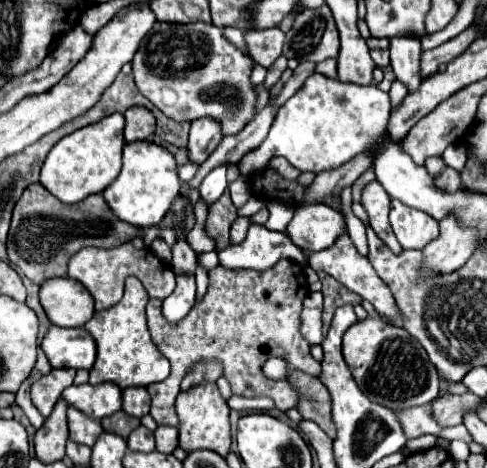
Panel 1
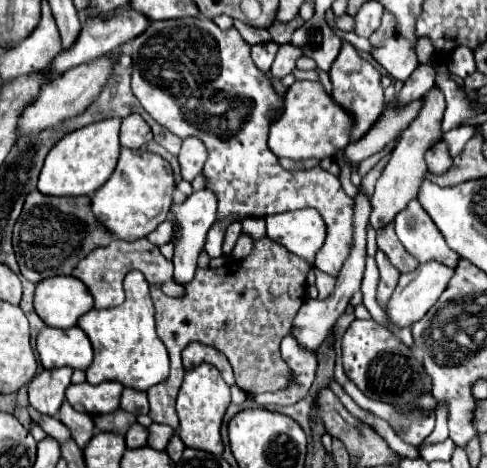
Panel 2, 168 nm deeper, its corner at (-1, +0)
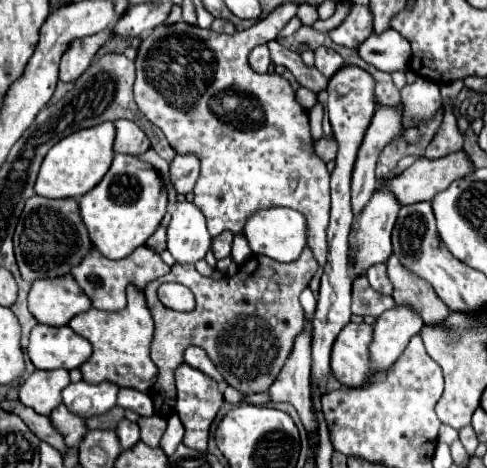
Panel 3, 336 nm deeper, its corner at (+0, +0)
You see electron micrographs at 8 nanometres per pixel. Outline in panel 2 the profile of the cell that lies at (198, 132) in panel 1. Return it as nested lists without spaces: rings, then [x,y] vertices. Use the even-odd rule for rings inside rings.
[[[185,139],[183,147],[179,151],[179,167],[181,167],[181,177],[185,181],[193,181],[205,165],[207,159],[207,149],[203,149],[203,141],[199,139]]]

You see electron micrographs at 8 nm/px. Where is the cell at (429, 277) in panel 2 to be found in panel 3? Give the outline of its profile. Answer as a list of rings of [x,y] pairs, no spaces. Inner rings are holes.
[[[396,305],[382,313],[374,323],[374,341],[370,345],[372,369],[382,373],[392,367],[406,349],[410,337],[416,335],[422,325],[424,321],[412,305]]]

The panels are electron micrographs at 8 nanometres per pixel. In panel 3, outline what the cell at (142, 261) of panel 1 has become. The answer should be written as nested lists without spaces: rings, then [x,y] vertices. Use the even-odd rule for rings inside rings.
[[[142,245],[142,247],[134,249],[128,257],[116,259],[116,261],[108,259],[108,257],[100,255],[96,249],[92,249],[86,255],[86,259],[72,269],[72,275],[78,281],[78,285],[82,287],[82,291],[90,297],[94,309],[120,311],[126,307],[126,285],[128,283],[134,283],[136,287],[144,289],[146,283],[166,275],[168,271],[170,271],[170,267],[160,259],[160,255],[154,253],[154,249],[150,249],[148,245]]]

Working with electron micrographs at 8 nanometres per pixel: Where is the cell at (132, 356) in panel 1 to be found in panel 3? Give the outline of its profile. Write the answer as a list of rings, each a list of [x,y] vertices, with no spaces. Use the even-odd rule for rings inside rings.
[[[128,285],[128,305],[122,311],[108,313],[90,309],[76,315],[70,321],[70,327],[86,337],[92,343],[92,357],[86,365],[80,367],[86,383],[104,383],[110,381],[118,387],[130,387],[136,391],[150,391],[156,377],[158,367],[150,359],[150,341],[154,335],[154,321],[150,309],[146,305],[146,295],[136,285]]]

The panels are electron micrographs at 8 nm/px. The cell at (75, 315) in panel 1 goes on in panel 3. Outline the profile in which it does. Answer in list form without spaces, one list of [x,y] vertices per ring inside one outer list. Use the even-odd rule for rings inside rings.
[[[70,273],[56,279],[34,281],[28,295],[30,313],[38,323],[50,327],[68,325],[74,315],[88,311],[90,307],[90,299],[82,293]]]

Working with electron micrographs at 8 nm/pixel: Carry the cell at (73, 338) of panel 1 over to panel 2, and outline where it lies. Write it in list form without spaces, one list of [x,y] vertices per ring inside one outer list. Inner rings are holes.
[[[45,325],[43,331],[39,331],[37,335],[35,349],[45,369],[57,367],[87,369],[93,361],[91,341],[79,327],[55,329]]]

